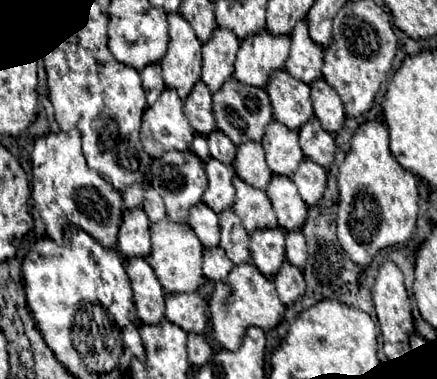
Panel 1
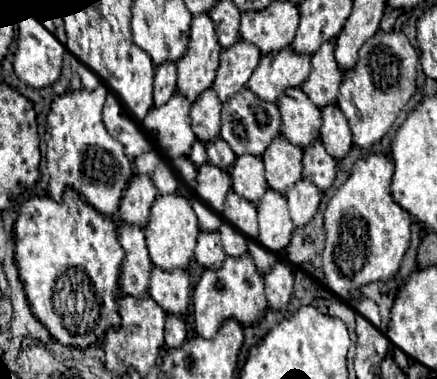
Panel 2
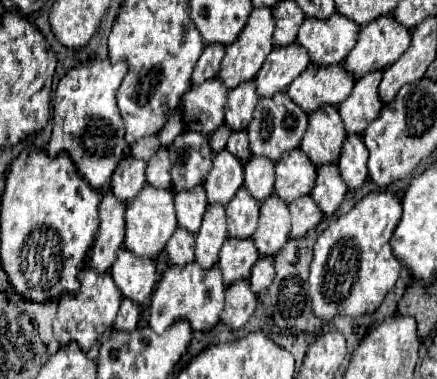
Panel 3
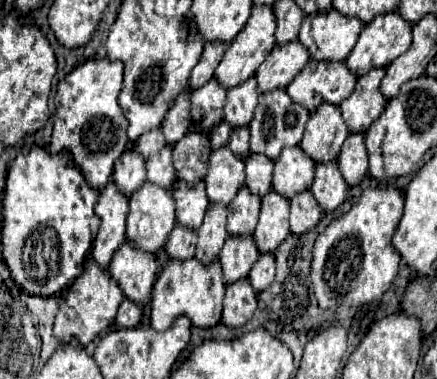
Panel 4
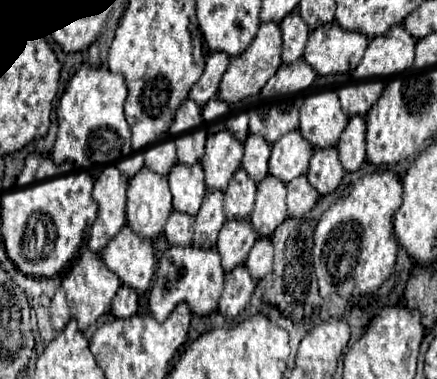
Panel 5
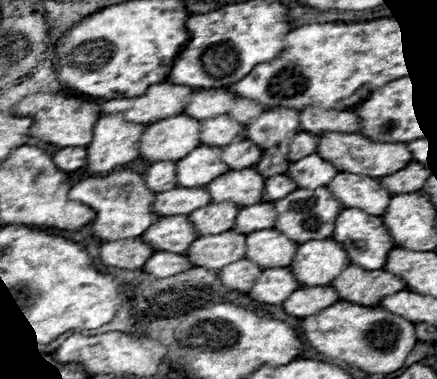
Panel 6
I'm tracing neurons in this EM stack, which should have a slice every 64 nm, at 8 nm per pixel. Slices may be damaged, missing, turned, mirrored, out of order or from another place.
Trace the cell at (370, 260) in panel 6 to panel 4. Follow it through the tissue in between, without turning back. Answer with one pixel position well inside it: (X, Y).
(330, 82)

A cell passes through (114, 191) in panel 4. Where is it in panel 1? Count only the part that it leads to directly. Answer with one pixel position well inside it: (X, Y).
(150, 298)

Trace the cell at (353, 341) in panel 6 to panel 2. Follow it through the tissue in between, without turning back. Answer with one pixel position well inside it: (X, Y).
(372, 94)

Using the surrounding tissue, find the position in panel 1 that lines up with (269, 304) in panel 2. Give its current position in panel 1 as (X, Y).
(285, 302)

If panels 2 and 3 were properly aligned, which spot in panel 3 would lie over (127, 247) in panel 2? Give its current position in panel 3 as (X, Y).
(105, 224)

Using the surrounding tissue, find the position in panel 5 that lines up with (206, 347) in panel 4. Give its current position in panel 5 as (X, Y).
(204, 339)

